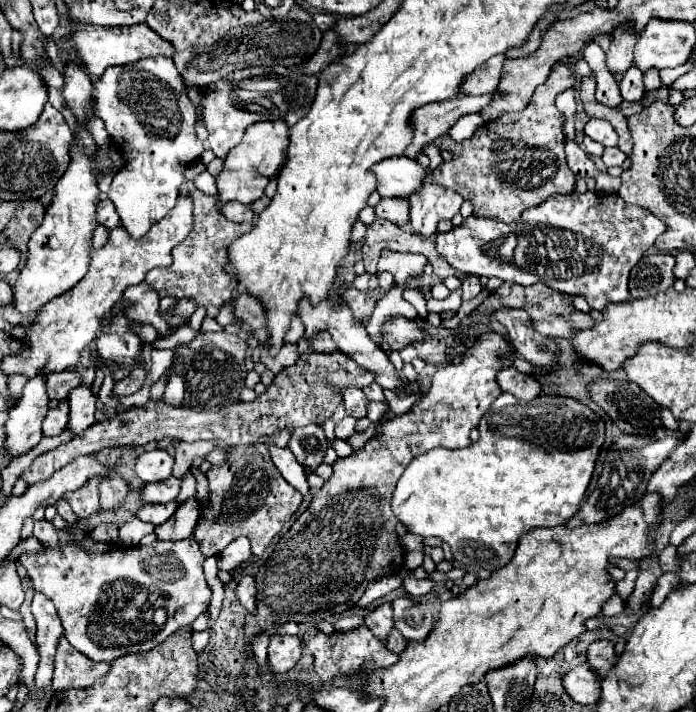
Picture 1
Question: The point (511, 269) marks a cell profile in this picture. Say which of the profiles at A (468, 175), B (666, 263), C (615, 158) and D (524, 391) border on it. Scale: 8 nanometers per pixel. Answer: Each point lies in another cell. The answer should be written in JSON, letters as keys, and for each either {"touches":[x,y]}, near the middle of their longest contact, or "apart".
{"A":{"touches":[523,212]},"B":{"touches":[629,274]},"C":"apart","D":"apart"}

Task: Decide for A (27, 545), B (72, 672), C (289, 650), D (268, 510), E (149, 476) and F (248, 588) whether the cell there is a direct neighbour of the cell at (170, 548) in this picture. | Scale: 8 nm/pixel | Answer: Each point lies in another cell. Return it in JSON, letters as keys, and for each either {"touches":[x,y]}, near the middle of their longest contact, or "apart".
{"A":{"touches":[34,552]},"B":{"touches":[83,652]},"C":"apart","D":{"touches":[199,546]},"E":"apart","F":"apart"}

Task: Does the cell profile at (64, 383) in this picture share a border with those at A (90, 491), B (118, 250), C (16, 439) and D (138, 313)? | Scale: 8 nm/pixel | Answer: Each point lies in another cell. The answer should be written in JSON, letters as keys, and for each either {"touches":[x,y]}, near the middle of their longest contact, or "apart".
{"A":"apart","B":{"touches":[63,370]},"C":{"touches":[46,387]},"D":"apart"}

